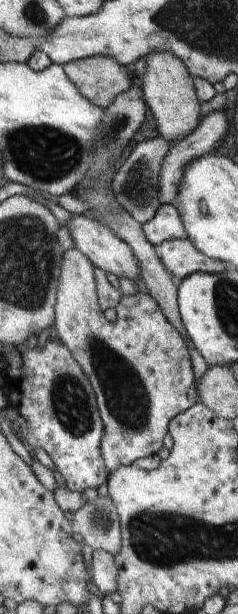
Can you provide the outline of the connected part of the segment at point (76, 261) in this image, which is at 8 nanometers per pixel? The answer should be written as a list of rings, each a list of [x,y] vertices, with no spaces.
[[[79,249],[64,252],[54,306],[54,327],[57,338],[71,351],[94,390],[97,410],[103,423],[102,457],[110,473],[118,466],[133,465],[139,458],[157,455],[164,448],[163,440],[169,432],[170,420],[199,400],[190,352],[177,329],[165,318],[157,301],[150,294],[139,291],[134,296],[122,296],[115,308],[115,322],[112,323],[105,318],[98,303],[94,268],[94,264]]]

